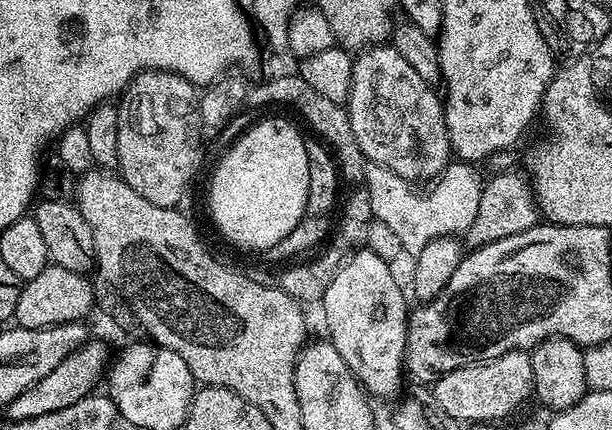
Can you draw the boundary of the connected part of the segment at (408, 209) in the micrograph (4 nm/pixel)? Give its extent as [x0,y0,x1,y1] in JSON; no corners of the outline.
[364,162,484,256]

